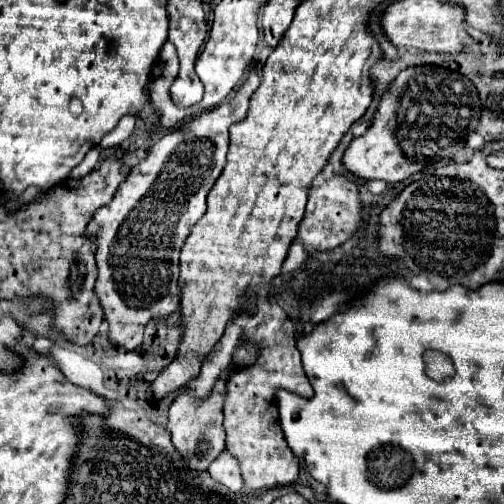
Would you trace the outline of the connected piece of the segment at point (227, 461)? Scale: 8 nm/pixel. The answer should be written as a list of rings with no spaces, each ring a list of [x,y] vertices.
[[[222,450],[222,454],[210,464],[208,472],[214,480],[224,484],[228,490],[232,490],[232,492],[242,490],[242,476],[238,470],[238,458],[234,458],[228,450]]]

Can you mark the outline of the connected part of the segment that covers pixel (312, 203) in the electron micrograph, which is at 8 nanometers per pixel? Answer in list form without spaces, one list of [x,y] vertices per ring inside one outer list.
[[[326,166],[326,170],[318,174],[312,190],[309,190],[306,214],[298,230],[298,236],[304,242],[304,250],[306,252],[332,250],[340,246],[344,240],[348,240],[356,232],[360,224],[360,210],[362,206],[360,206],[358,186],[344,176],[332,174],[330,168]]]

